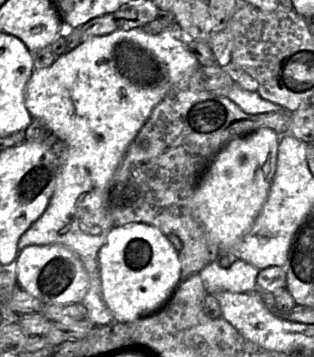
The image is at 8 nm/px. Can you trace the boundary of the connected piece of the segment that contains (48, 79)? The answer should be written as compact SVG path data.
M118 28L108 35L94 36L89 38L74 49L67 51L62 56L57 57L49 68L33 70L33 73L26 85L25 106L27 110L33 119L42 120L52 131L52 133L65 143L66 161L58 175L53 195L46 210L19 238L18 252L22 251L25 247L30 245L52 244L61 244L74 251L81 259L89 277L88 289L83 300L81 301L81 304L83 304L83 306L86 308L88 320L93 325L106 325L109 324L110 321L110 315L108 314L102 300L102 285L98 263L99 250L104 244L108 234L114 228L112 217L107 205L109 185L114 177L116 170L121 164L129 145L149 118L153 108L171 92L178 92L185 89L188 86L191 76L199 68L202 67L197 58L189 50L187 42L177 39L167 32L162 32L160 34L150 34L147 33L143 28L134 28L131 30L122 30Z

